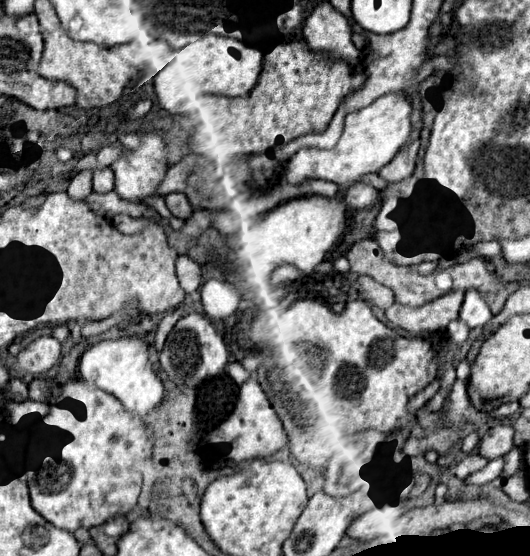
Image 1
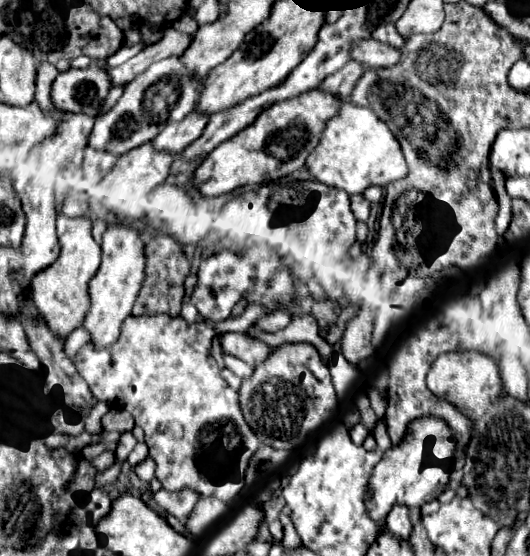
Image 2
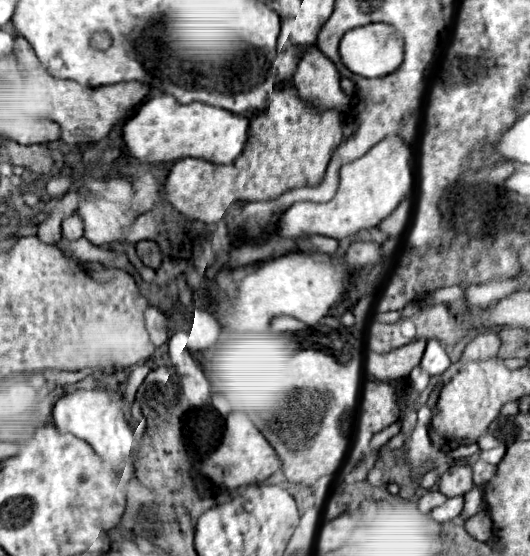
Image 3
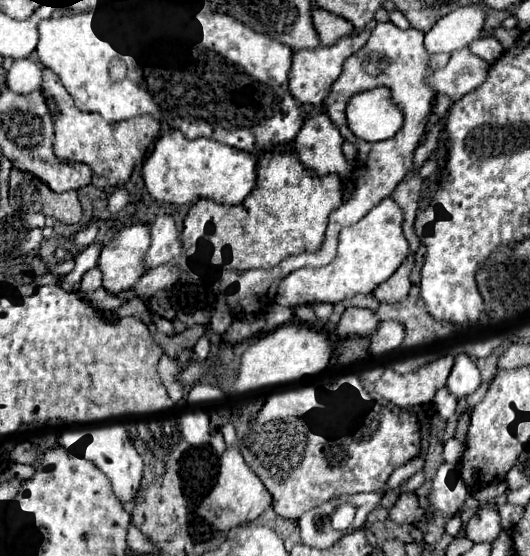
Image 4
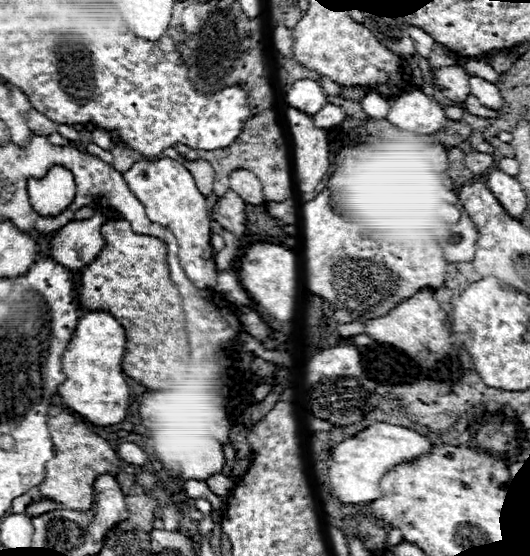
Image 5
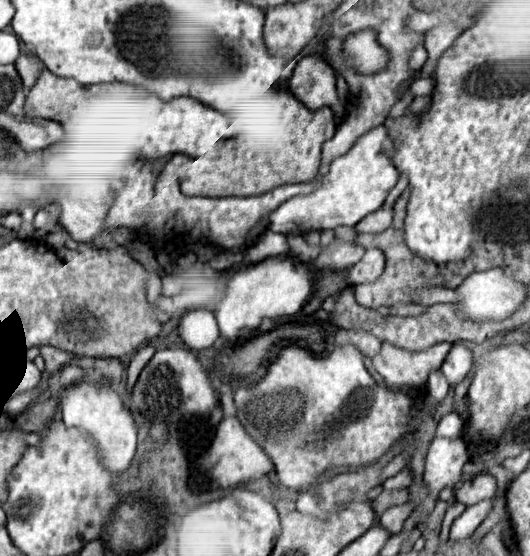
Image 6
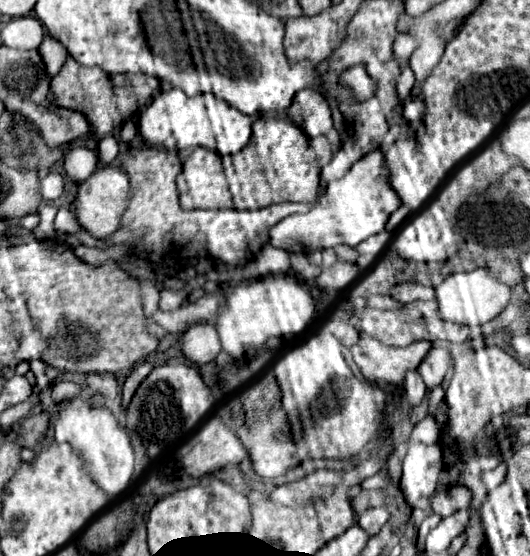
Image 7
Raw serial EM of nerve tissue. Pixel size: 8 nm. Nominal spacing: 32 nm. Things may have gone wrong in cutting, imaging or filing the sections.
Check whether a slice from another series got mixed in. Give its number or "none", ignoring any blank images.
2

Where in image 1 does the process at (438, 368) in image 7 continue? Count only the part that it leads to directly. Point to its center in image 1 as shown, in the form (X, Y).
(476, 311)

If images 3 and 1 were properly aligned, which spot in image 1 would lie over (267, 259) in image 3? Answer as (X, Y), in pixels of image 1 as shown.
(272, 209)

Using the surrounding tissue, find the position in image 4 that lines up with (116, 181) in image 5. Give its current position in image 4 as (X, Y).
(381, 187)

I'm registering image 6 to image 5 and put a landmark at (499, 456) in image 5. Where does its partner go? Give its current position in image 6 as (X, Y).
(111, 531)

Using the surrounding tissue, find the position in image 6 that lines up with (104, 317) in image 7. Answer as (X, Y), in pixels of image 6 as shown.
(108, 301)

